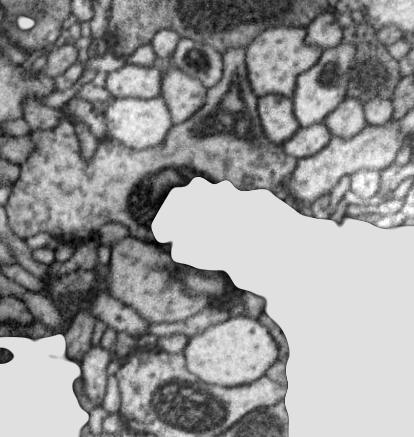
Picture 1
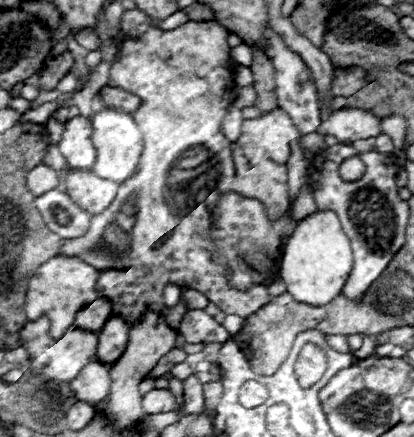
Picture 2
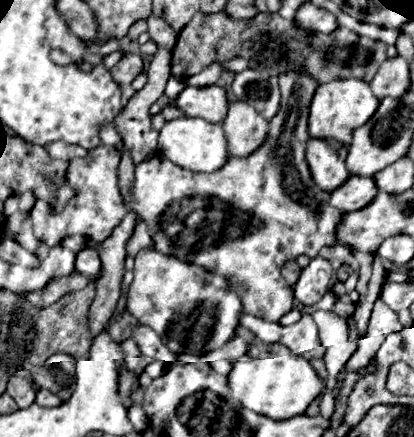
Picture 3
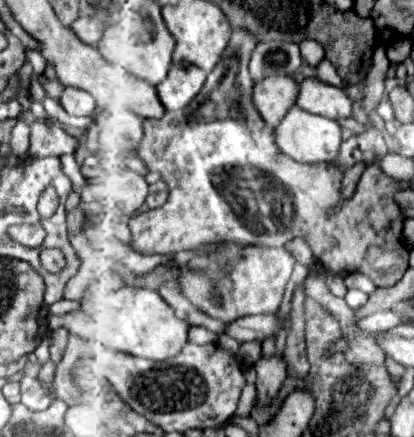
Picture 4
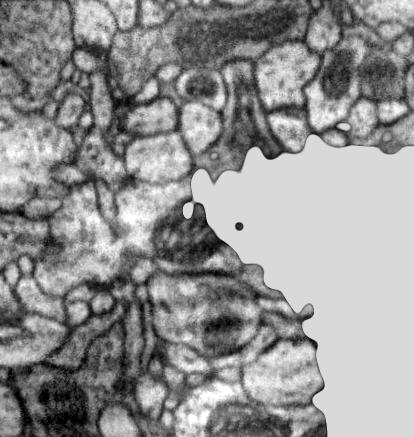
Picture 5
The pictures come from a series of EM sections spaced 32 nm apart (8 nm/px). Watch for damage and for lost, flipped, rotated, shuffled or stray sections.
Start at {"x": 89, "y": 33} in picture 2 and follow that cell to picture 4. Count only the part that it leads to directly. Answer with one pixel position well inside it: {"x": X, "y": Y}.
{"x": 398, "y": 166}

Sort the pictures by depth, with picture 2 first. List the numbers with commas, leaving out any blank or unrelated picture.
2, 1, 4, 5, 3

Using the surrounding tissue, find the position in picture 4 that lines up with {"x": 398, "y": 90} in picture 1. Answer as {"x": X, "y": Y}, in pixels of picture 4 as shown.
{"x": 77, "y": 4}

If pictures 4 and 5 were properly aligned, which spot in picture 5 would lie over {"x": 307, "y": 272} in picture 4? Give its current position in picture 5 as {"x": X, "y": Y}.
{"x": 132, "y": 292}

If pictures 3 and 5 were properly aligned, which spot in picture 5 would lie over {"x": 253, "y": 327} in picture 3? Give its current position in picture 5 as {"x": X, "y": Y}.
{"x": 281, "y": 308}

